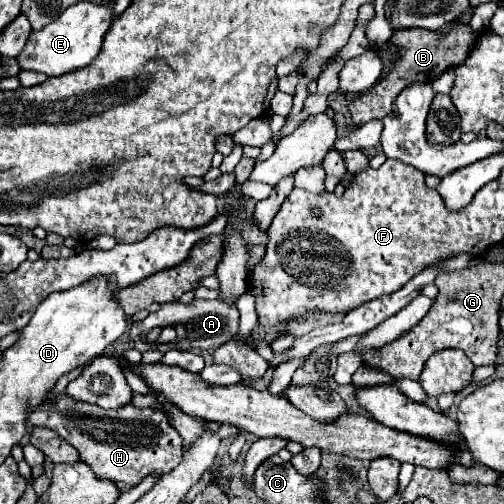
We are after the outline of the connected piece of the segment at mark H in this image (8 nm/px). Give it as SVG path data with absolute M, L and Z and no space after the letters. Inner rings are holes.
M51 393L45 399L45 405L31 413L31 425L49 427L59 433L69 445L73 445L81 461L85 461L99 479L123 481L127 485L137 485L147 473L169 473L181 461L181 437L171 427L169 417L159 409L139 409L135 405L125 405L119 409L101 409L91 403L85 407L79 401L67 399L61 395L57 403L49 403Z

